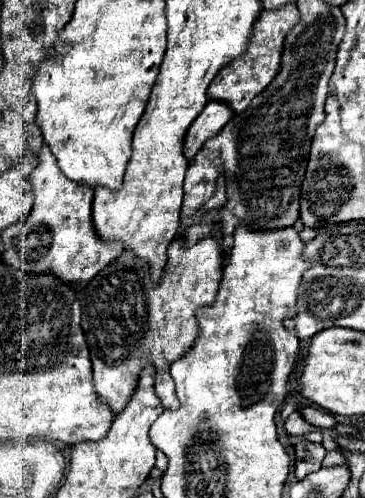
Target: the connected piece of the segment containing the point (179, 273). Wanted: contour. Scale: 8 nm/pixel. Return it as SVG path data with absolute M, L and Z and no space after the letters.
M219 232L203 238L191 248L183 246L183 238L177 236L173 244L169 246L167 254L167 266L163 270L163 276L159 284L153 284L149 280L149 268L145 268L143 260L137 260L133 252L123 252L113 264L109 264L105 270L101 270L79 294L81 300L81 328L87 338L87 346L91 352L91 362L93 362L93 386L101 402L105 402L113 414L123 412L127 400L131 400L137 380L143 372L145 366L153 368L163 368L167 370L175 360L185 356L195 338L199 336L199 322L195 316L195 310L203 306L211 306L213 298L217 296L217 288L221 282L221 268L223 268L223 252L219 246L221 238Z

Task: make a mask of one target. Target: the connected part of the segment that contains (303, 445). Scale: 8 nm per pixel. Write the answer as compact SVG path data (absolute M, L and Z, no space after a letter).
M304 437L296 438L295 450L295 476L303 480L307 474L321 468L321 460L325 457L325 448L322 444L312 443Z

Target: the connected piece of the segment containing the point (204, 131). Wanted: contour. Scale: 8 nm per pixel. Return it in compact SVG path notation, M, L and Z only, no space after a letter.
M207 102L203 112L193 120L189 126L185 140L183 140L183 156L187 160L193 160L193 156L201 150L201 146L211 138L217 136L217 132L227 124L227 120L233 116L231 108L223 102Z

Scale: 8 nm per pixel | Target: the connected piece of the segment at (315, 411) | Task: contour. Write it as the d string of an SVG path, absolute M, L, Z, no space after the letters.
M305 408L303 412L303 418L313 424L313 426L319 426L319 428L333 428L337 422L335 422L335 416L321 410L321 408Z

